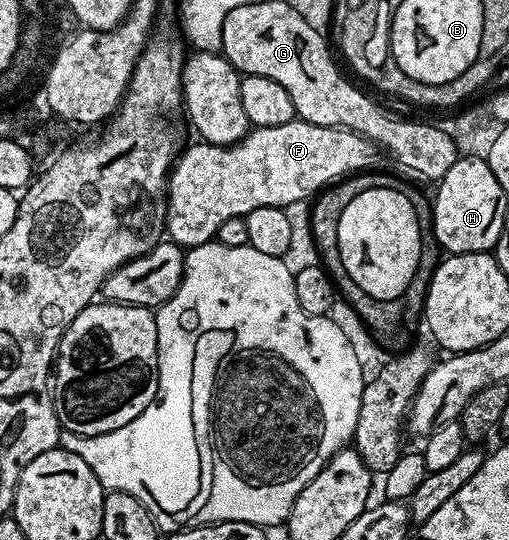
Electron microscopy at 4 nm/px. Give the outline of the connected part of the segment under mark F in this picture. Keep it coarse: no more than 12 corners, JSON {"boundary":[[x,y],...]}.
{"boundary":[[297,118],[181,149],[165,235],[211,243],[228,218],[309,201],[384,160]]}

